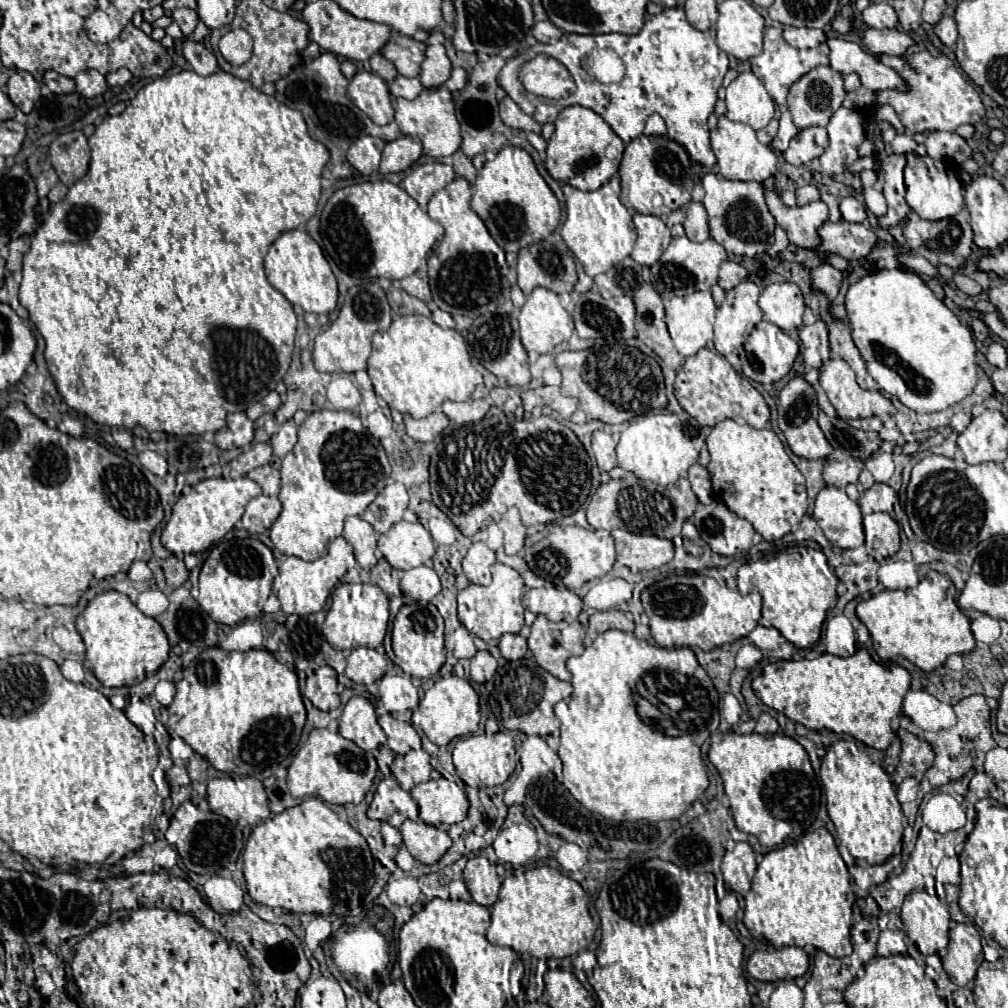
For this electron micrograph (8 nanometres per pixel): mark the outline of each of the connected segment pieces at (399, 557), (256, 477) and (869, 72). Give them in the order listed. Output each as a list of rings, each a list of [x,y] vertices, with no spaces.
[[[397,522],[389,532],[379,536],[377,548],[397,570],[409,570],[429,564],[435,554],[431,534],[419,522]]]
[[[269,464],[251,470],[247,476],[249,476],[253,482],[257,482],[257,484],[263,488],[263,494],[267,494],[267,496],[277,496],[279,490],[281,490],[279,470],[275,470],[275,468],[269,466]]]
[[[829,38],[831,48],[831,68],[839,74],[855,72],[861,78],[861,84],[873,92],[877,90],[907,90],[907,82],[899,72],[887,68],[879,62],[877,56],[867,54],[855,42],[847,42],[843,38]]]

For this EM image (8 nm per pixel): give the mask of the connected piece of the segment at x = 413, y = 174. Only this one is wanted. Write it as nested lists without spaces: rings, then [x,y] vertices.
[[[431,162],[415,166],[403,180],[403,190],[419,204],[421,210],[427,210],[427,202],[435,192],[445,188],[455,180],[455,170],[443,162]]]

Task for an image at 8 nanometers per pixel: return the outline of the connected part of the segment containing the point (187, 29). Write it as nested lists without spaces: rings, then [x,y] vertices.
[[[177,8],[177,10],[173,12],[173,20],[179,24],[179,28],[183,30],[185,36],[189,36],[189,34],[195,30],[197,22],[199,22],[197,12],[191,10],[191,8]]]

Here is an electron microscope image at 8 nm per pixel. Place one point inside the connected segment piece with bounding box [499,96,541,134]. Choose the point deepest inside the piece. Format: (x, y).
(511, 114)

